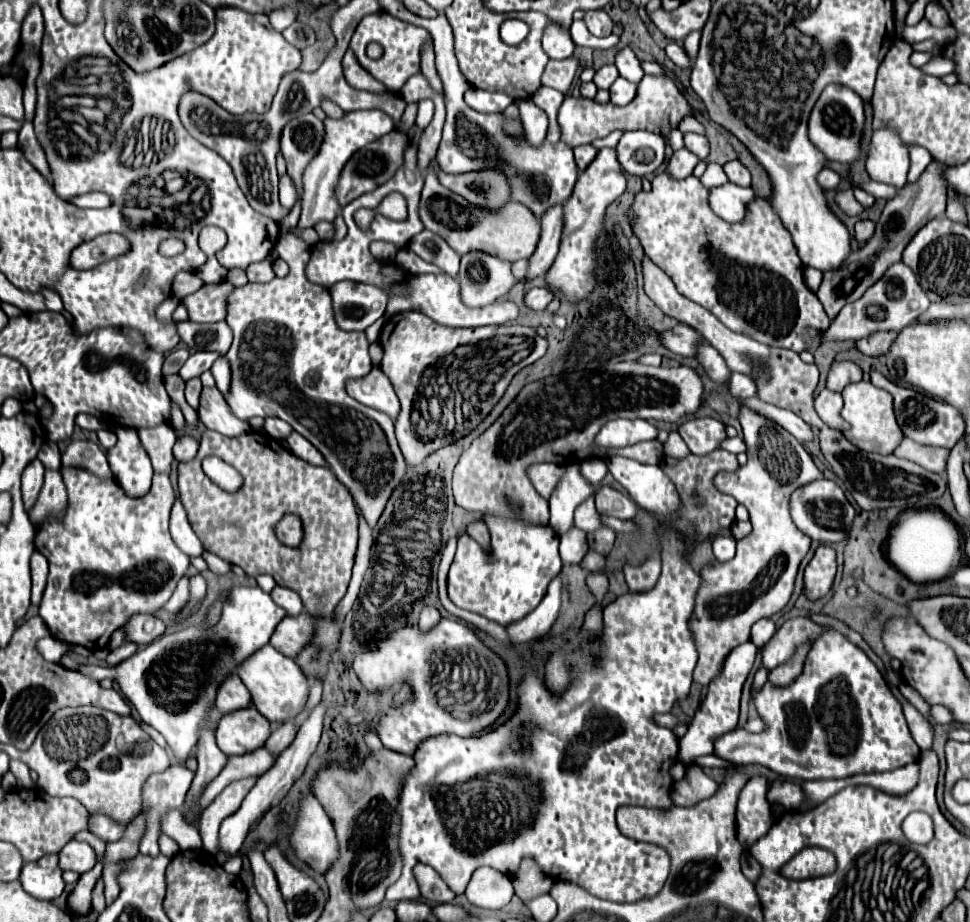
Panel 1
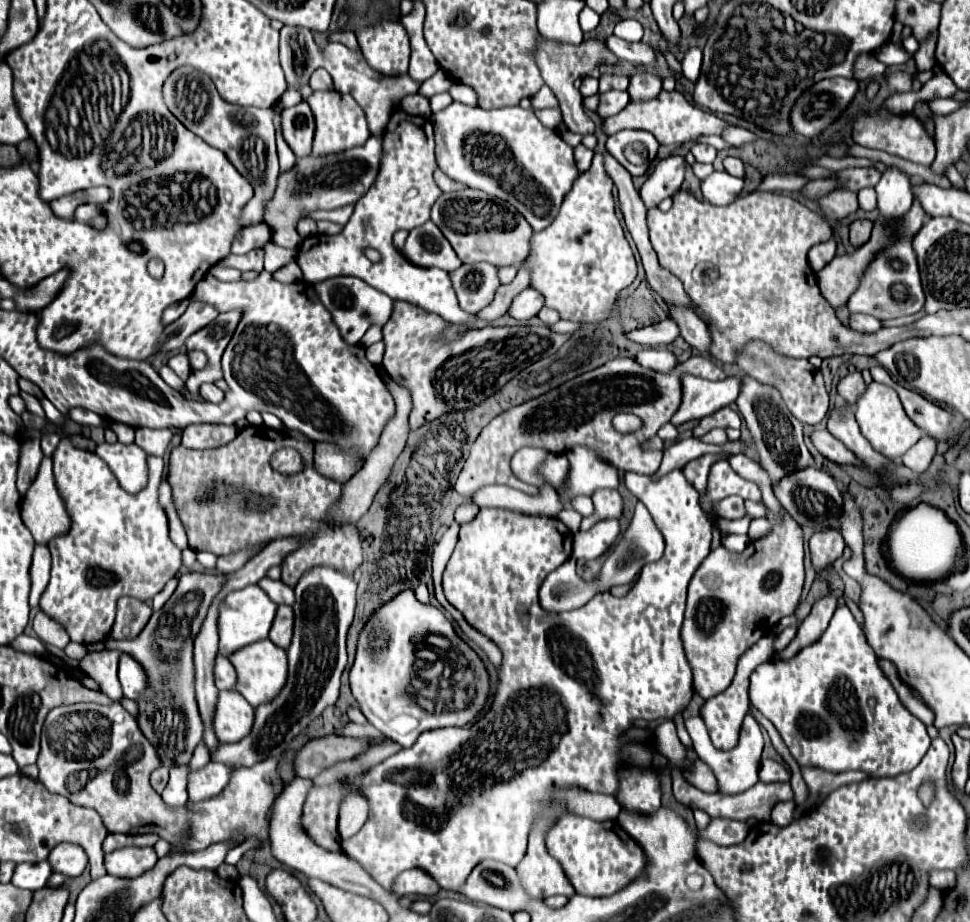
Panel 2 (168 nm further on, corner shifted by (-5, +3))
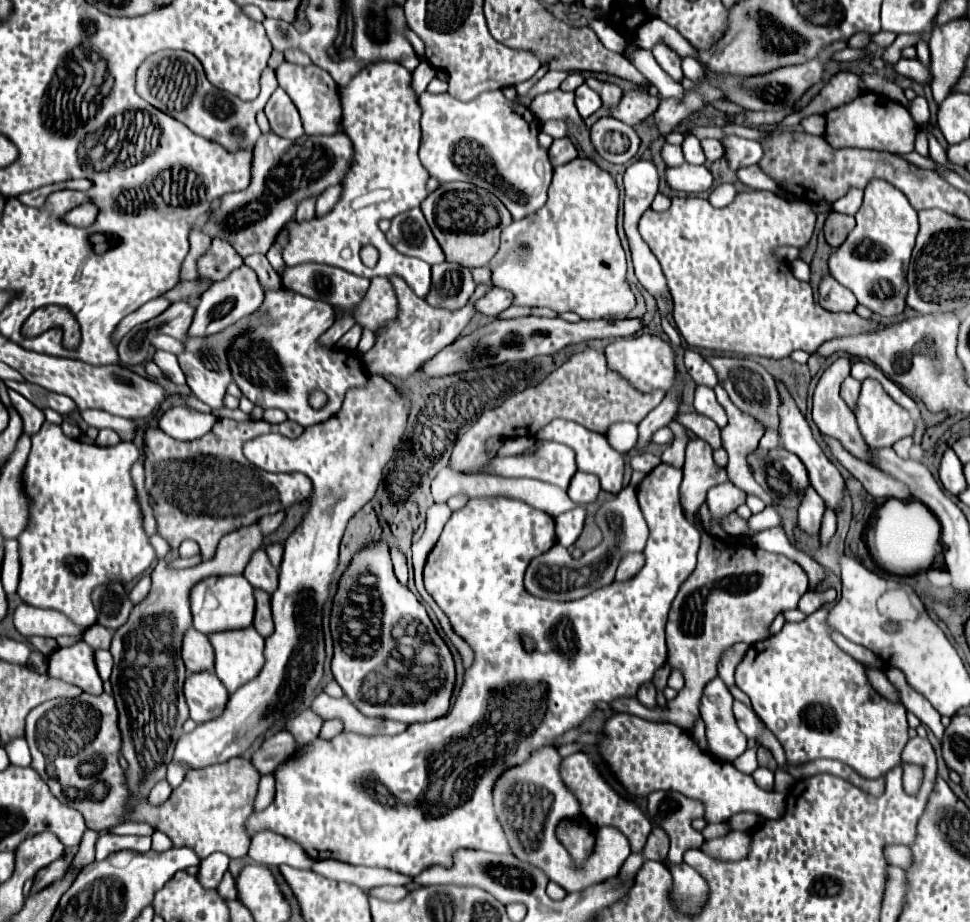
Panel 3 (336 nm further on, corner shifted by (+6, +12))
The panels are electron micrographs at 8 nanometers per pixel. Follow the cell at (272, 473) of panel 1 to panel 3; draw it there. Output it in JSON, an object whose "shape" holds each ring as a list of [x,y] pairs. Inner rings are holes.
{"shape":[[[220,418],[214,424],[214,430],[210,430],[210,434],[206,434],[206,436],[198,438],[198,440],[192,440],[192,442],[180,442],[180,440],[174,440],[172,436],[164,434],[160,428],[148,428],[146,436],[144,436],[146,488],[148,488],[152,504],[154,504],[154,514],[156,514],[156,520],[158,520],[158,534],[162,538],[166,538],[172,548],[178,548],[182,544],[182,540],[186,540],[186,538],[196,540],[200,544],[200,552],[202,552],[204,560],[208,560],[208,558],[214,556],[216,546],[218,546],[218,542],[220,542],[220,538],[224,534],[230,534],[230,532],[238,530],[240,526],[256,524],[266,514],[286,512],[288,506],[294,506],[294,504],[298,504],[298,500],[308,498],[312,494],[312,480],[306,474],[300,474],[300,472],[294,472],[294,474],[270,474],[270,472],[262,472],[254,464],[244,462],[244,454],[242,454],[244,442],[248,442],[248,440],[260,436],[260,434],[278,432],[278,434],[296,438],[298,434],[302,434],[302,430],[304,430],[302,426],[298,426],[298,424],[290,422],[290,420],[274,426],[274,424],[268,424],[264,420],[236,422],[236,420],[230,420],[230,418]],[[202,464],[206,466],[206,470],[202,470],[202,474],[206,474],[206,478],[210,482],[204,484],[206,488],[200,486],[200,490],[198,490],[198,482],[196,482],[198,476],[190,474],[190,482],[186,482],[184,474],[176,474],[174,476],[174,468],[170,468],[172,476],[168,476],[168,474],[162,476],[162,470],[168,470],[168,466],[200,466],[200,468],[204,468]]]}

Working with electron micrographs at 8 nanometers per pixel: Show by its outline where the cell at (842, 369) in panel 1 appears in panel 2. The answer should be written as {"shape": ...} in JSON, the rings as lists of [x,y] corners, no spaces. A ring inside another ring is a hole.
{"shape":[[[849,373],[847,377],[843,377],[837,385],[837,393],[849,403],[849,405],[855,405],[857,399],[863,395],[865,391],[865,381],[861,377],[861,373]]]}

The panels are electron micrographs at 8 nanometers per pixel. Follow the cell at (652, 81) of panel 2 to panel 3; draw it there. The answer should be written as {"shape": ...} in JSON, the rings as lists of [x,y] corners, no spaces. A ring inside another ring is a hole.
{"shape":[[[636,86],[636,88],[626,90],[616,106],[600,108],[590,118],[586,118],[584,124],[590,128],[598,118],[612,116],[612,118],[618,118],[618,120],[622,120],[622,122],[626,122],[630,126],[636,126],[638,120],[642,120],[642,118],[650,116],[652,112],[656,112],[658,104],[660,104],[660,98],[652,98],[644,88]]]}

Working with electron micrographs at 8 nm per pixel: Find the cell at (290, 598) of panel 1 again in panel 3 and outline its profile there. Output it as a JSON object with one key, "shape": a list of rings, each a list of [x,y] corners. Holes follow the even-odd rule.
{"shape":[[[256,550],[254,556],[250,558],[244,576],[248,578],[248,582],[254,588],[260,588],[268,594],[274,594],[276,586],[278,586],[278,568],[274,568],[266,556],[264,550]]]}

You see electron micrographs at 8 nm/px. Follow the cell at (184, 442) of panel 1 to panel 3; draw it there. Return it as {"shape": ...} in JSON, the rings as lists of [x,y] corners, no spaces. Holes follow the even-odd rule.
{"shape":[[[174,406],[160,418],[160,430],[176,440],[196,440],[212,430],[216,424],[214,414],[202,414],[186,406]]]}

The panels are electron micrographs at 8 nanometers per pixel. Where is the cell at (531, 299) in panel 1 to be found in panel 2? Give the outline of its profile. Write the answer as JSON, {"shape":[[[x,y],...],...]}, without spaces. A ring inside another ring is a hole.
{"shape":[[[525,289],[513,299],[509,307],[509,315],[517,321],[527,321],[535,317],[541,307],[543,307],[543,297],[535,289]]]}

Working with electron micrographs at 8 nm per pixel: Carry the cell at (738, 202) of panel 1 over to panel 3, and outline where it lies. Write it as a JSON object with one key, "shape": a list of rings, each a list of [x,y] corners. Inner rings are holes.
{"shape":[[[682,164],[676,168],[668,168],[668,184],[676,190],[698,194],[706,192],[714,184],[714,176],[706,166],[694,166],[694,164]]]}

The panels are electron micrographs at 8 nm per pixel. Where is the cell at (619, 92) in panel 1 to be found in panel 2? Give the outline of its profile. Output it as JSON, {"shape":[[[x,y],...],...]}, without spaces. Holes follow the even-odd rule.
{"shape":[[[607,91],[607,93],[599,93],[599,105],[597,105],[595,113],[601,119],[607,119],[609,115],[619,113],[627,103],[629,103],[627,91]]]}

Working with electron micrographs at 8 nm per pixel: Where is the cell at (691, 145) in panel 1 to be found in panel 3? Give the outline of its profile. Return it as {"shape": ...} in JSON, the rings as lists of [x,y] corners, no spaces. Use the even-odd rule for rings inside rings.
{"shape":[[[688,134],[684,138],[682,152],[684,152],[684,158],[686,158],[688,164],[704,164],[706,162],[704,152],[702,152],[702,146],[700,146],[700,140],[694,134]]]}

